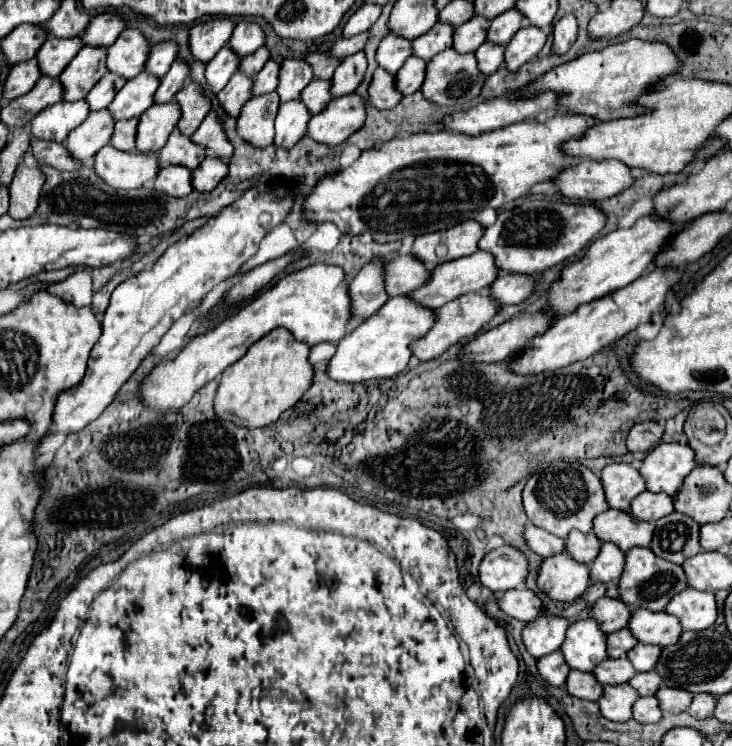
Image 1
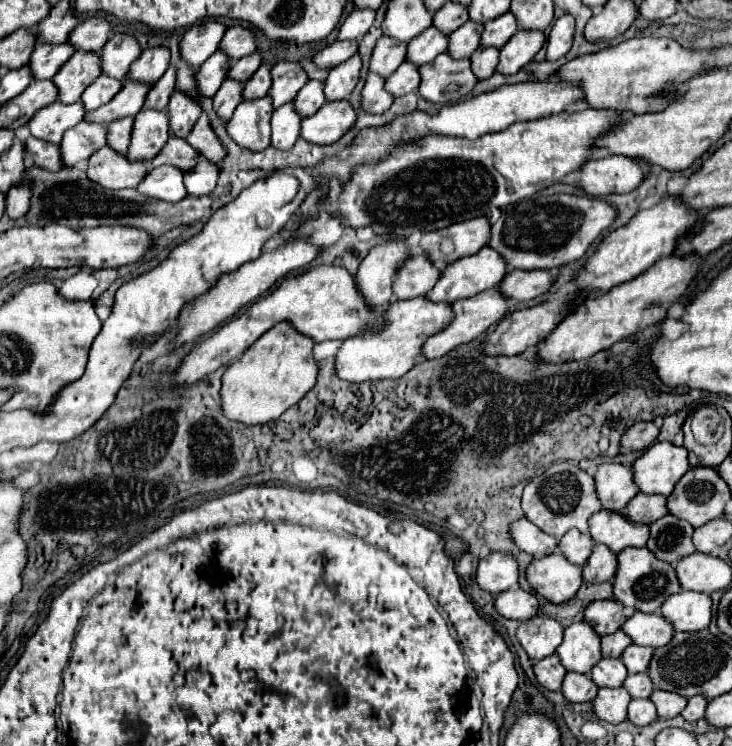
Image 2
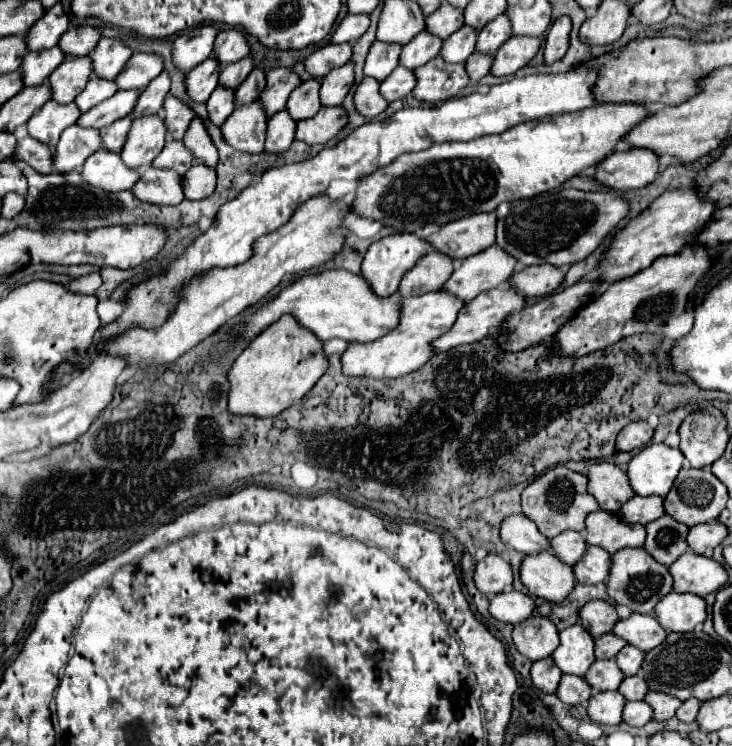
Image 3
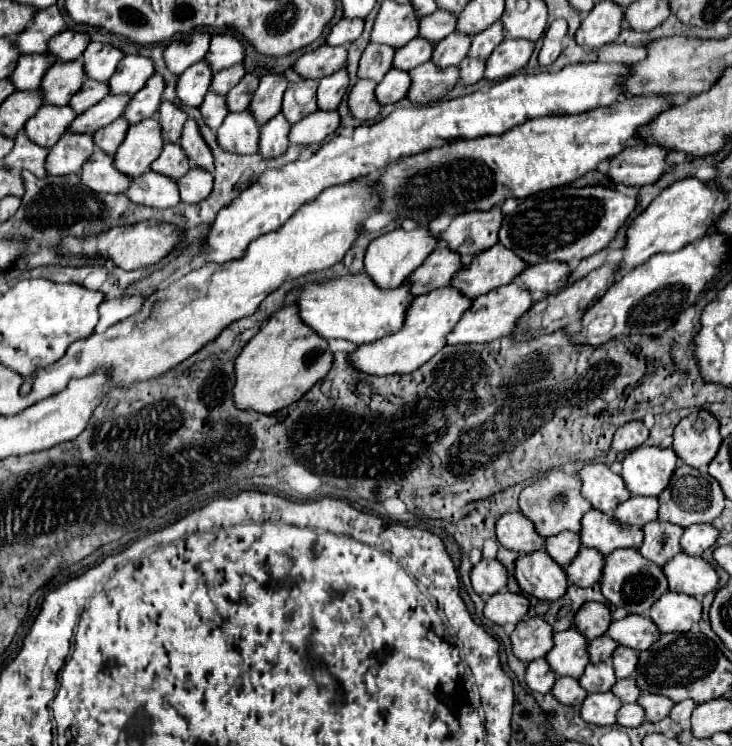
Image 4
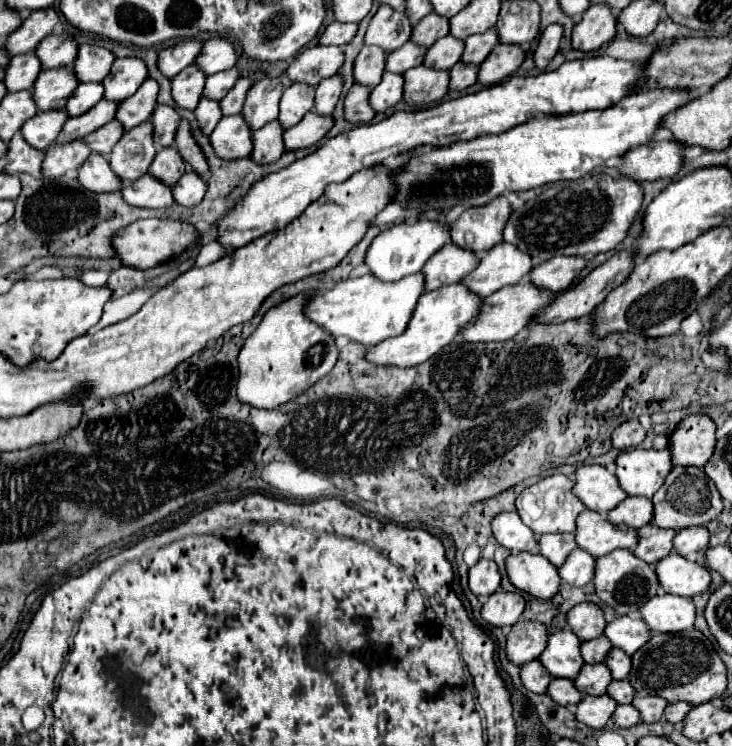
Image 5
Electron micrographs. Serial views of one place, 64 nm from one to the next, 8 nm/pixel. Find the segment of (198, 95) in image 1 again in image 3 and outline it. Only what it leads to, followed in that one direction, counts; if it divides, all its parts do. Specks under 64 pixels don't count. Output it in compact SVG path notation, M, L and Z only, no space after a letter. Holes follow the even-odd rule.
M166 96L166 100L164 100L164 124L166 124L168 136L172 140L182 140L192 118L194 118L194 112L182 100L178 100L174 96Z

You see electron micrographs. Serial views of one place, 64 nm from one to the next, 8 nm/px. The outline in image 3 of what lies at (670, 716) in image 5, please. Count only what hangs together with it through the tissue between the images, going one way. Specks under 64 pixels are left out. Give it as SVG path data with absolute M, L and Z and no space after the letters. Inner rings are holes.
M690 698L690 700L682 702L682 706L676 710L676 718L682 720L682 722L686 722L686 724L690 724L690 722L696 720L696 712L698 710L700 710L700 700Z

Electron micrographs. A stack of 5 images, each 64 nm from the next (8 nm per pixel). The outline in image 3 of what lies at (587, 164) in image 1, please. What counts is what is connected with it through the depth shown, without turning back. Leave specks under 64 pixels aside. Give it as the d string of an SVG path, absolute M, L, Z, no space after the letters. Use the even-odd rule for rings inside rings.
M636 148L626 152L612 152L600 166L594 178L614 190L636 190L654 182L658 174L658 156L652 150Z

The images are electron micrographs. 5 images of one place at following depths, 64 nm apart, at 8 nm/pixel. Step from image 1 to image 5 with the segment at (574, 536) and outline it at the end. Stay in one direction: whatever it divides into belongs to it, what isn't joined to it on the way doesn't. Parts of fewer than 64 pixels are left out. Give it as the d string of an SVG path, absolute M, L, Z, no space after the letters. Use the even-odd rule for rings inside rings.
M542 534L538 536L538 548L546 560L550 560L554 566L560 566L576 548L576 540L574 534Z

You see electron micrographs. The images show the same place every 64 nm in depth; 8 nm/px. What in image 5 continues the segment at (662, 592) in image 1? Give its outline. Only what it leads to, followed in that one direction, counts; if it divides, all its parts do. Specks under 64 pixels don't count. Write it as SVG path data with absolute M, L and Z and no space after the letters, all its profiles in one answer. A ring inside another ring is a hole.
M616 550L608 556L596 558L594 568L594 590L596 596L606 604L612 606L620 616L638 616L638 606L644 604L644 600L650 600L652 596L660 594L660 584L656 580L654 568L650 564L644 564L644 560L632 556L630 550Z

